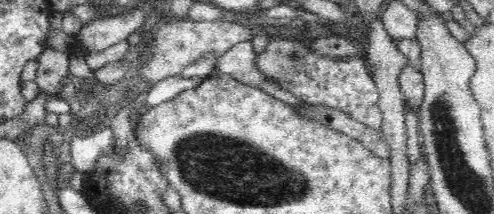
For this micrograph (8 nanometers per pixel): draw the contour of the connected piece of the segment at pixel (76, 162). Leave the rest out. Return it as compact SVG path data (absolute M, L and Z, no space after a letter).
M108 123L91 134L69 134L71 148L66 156L72 167L84 173L93 172L97 161L113 150L111 135L112 128Z

